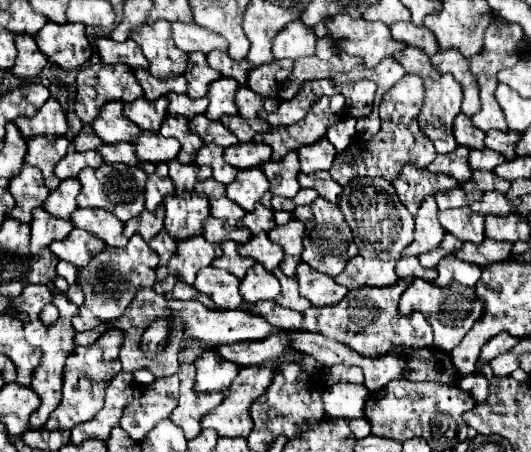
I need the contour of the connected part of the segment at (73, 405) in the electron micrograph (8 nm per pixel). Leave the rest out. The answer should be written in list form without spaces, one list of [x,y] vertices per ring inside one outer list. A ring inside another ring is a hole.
[[[108,330],[104,332],[94,344],[90,346],[76,346],[74,352],[70,354],[70,360],[66,360],[64,366],[64,388],[62,388],[62,402],[58,404],[58,408],[52,412],[46,428],[54,428],[54,420],[56,420],[56,428],[74,428],[80,422],[92,420],[96,416],[98,410],[102,410],[104,404],[104,390],[108,380],[112,380],[116,374],[122,372],[122,364],[118,358],[120,346],[122,346],[122,332],[114,332]]]

